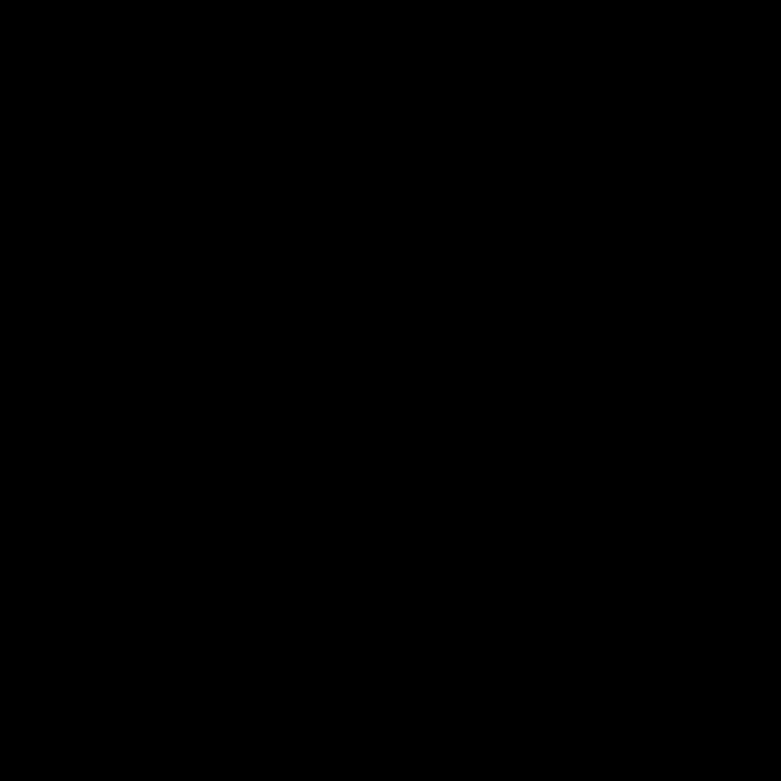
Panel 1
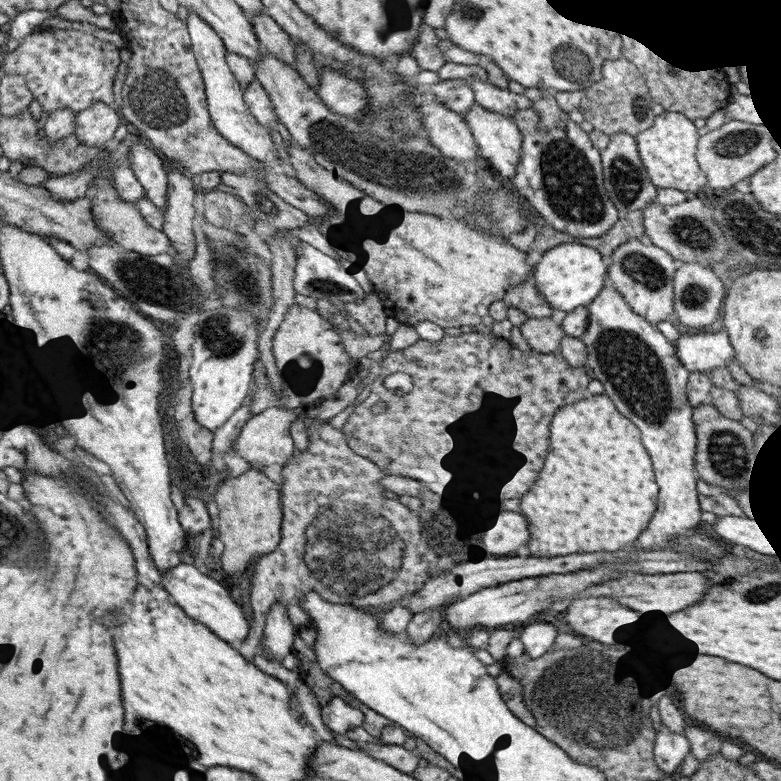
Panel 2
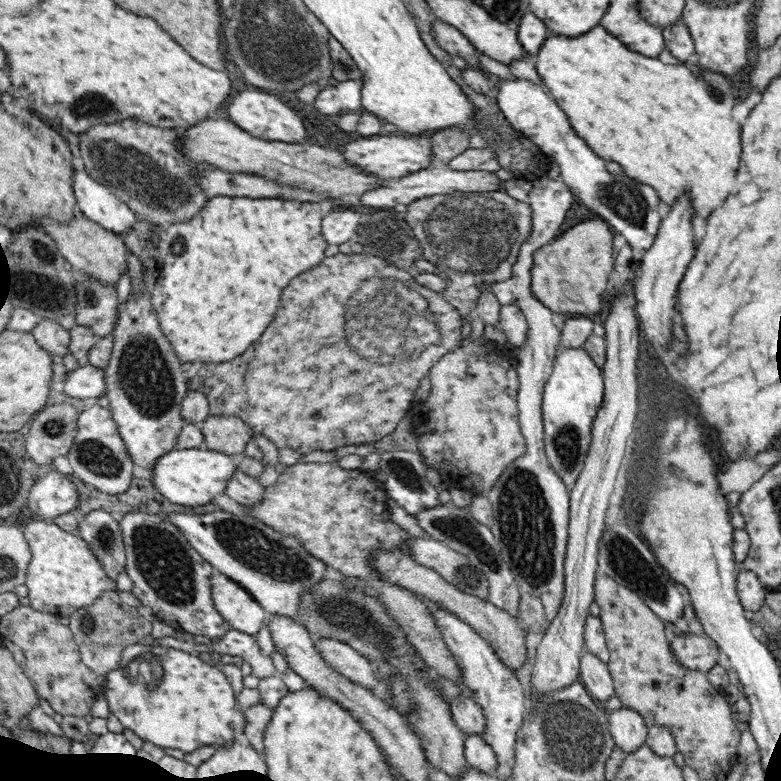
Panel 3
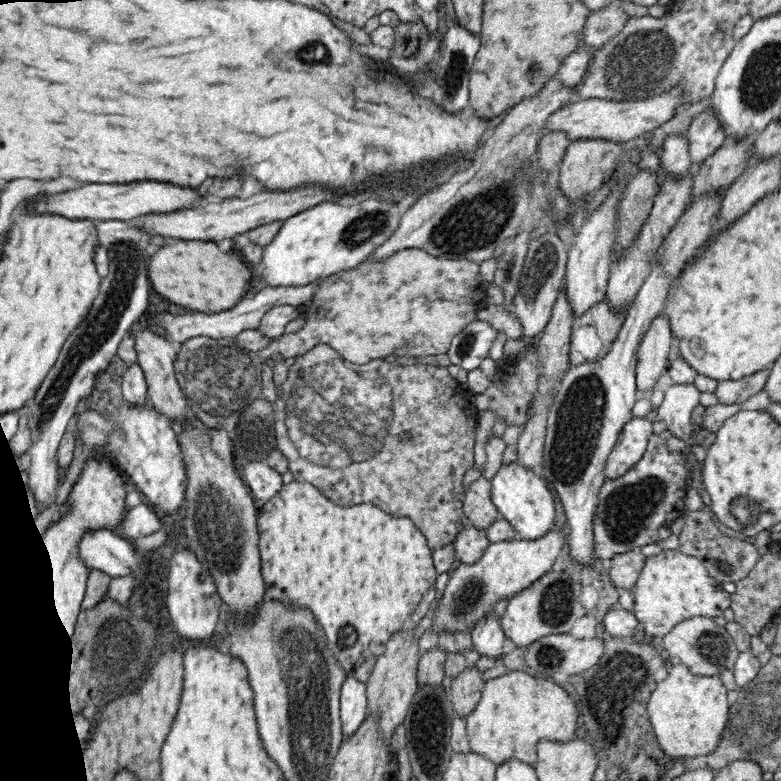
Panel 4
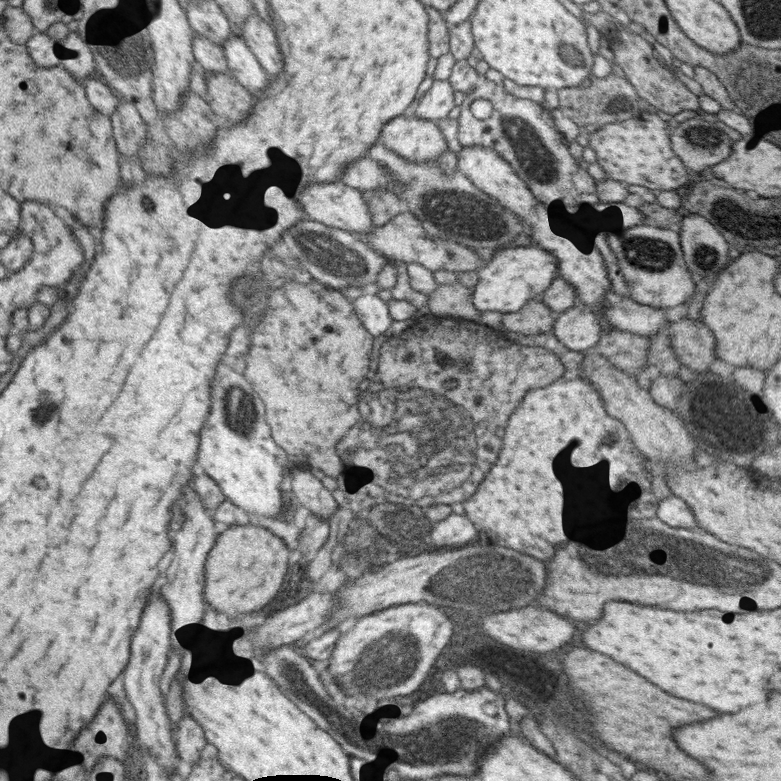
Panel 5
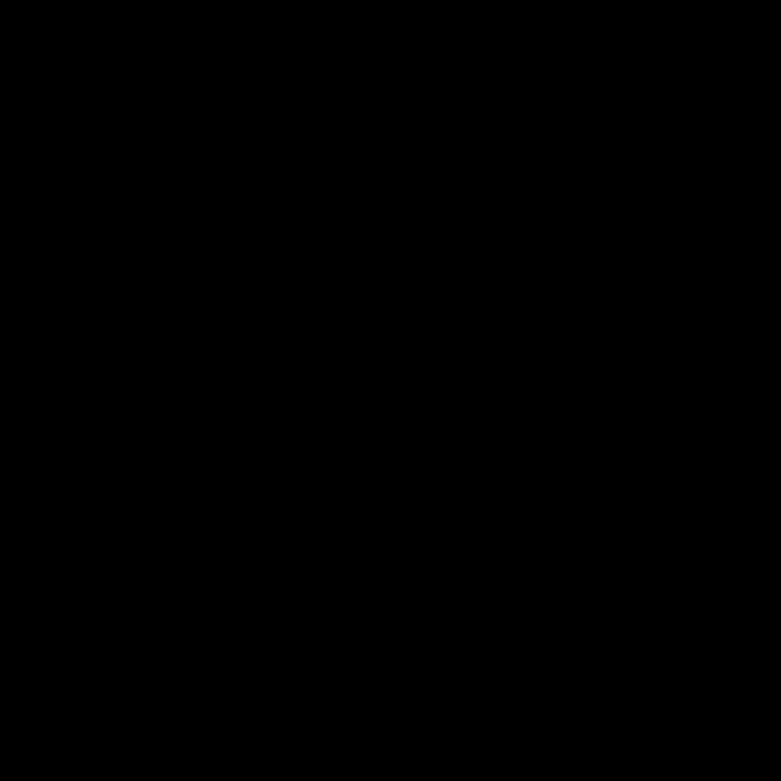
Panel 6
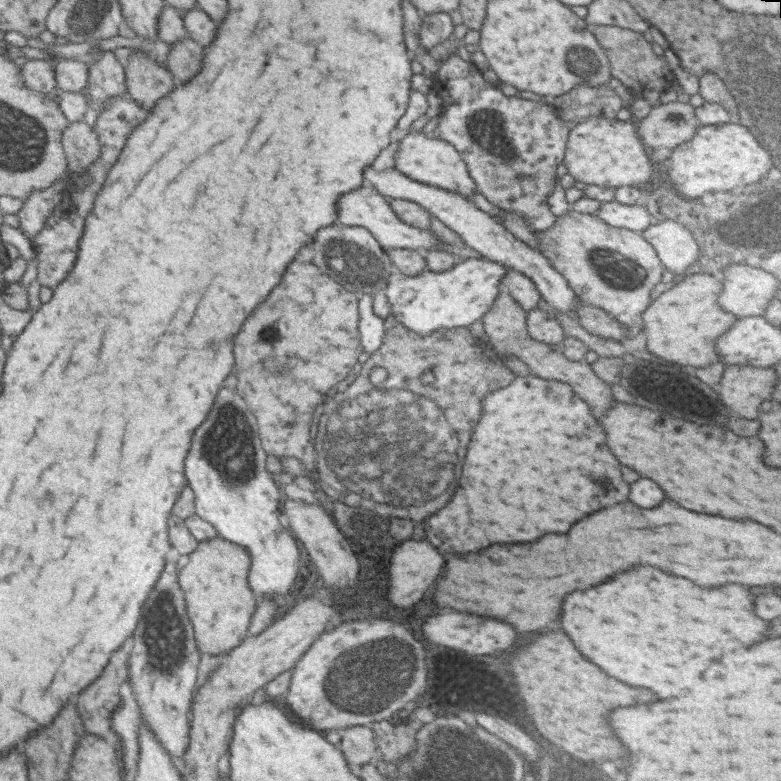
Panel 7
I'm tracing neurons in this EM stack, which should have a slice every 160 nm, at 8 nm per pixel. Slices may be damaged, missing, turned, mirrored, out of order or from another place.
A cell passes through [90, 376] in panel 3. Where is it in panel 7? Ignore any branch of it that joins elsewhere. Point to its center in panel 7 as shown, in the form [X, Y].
[479, 232]

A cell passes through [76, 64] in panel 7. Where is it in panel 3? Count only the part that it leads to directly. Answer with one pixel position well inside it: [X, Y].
[628, 728]

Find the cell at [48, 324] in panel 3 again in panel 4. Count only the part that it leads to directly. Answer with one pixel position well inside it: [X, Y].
[465, 690]

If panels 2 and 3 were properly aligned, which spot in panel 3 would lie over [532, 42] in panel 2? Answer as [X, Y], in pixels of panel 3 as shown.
[187, 692]

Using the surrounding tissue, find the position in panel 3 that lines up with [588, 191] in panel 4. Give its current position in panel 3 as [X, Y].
[501, 642]

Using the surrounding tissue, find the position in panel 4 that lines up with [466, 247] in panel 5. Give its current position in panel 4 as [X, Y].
[545, 433]

